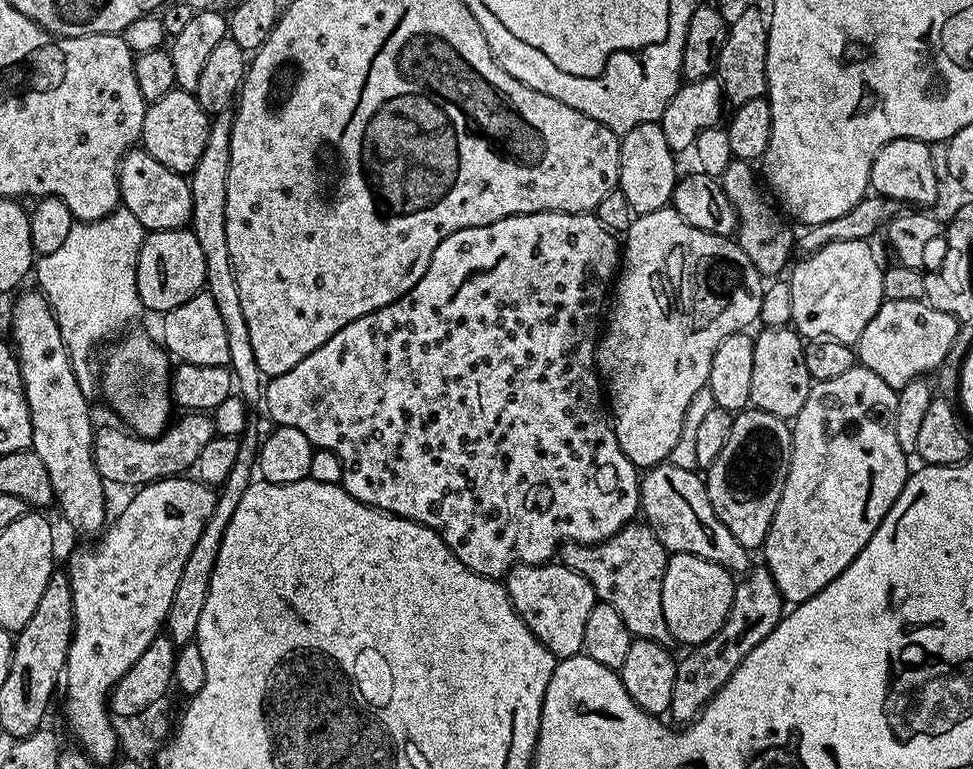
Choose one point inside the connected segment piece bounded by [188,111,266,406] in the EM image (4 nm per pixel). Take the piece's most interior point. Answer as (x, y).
(207, 182)

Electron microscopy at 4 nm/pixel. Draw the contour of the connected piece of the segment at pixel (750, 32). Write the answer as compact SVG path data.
M744 8L728 25L726 46L718 54L714 76L719 80L723 99L732 106L761 99L768 90L766 54L768 53L768 20L756 8Z

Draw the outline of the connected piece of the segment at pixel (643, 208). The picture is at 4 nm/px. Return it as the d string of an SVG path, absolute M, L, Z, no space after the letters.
M659 123L634 126L620 136L620 183L622 194L636 216L645 216L659 208L669 207L672 191L676 189L678 171L673 150L667 145Z

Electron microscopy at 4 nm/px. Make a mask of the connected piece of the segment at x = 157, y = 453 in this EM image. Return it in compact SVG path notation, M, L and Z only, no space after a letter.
M192 410L184 414L180 421L178 420L169 423L161 436L138 436L135 432L125 430L123 427L120 427L121 429L97 427L92 437L92 460L96 463L100 477L109 485L143 486L153 484L155 480L165 480L167 476L179 476L187 473L195 465L198 454L202 454L206 442L210 442L213 436L217 435L217 430L213 417L203 412Z

